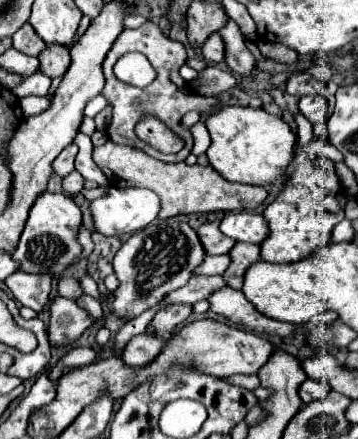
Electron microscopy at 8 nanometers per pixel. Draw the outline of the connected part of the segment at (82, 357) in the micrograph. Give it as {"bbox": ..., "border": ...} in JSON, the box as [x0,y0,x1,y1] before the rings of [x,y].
{"bbox":[50,347,96,381],"border":[[[74,347],[71,348],[62,359],[50,369],[50,379],[57,381],[58,377],[62,375],[64,367],[77,368],[93,363],[96,359],[96,352],[88,347]]]}

